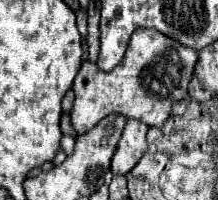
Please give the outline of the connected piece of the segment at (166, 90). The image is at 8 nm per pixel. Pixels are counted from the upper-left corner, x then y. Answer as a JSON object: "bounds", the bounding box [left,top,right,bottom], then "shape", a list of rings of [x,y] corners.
{"bounds":[71,29,197,135],"shape":[[[137,29],[129,41],[121,65],[117,65],[109,73],[101,73],[91,61],[85,61],[81,65],[73,83],[75,105],[71,111],[71,121],[75,131],[79,135],[87,133],[111,113],[139,119],[151,127],[161,127],[169,119],[173,103],[187,97],[187,87],[193,77],[197,59],[197,49],[185,47],[155,29]]]}

